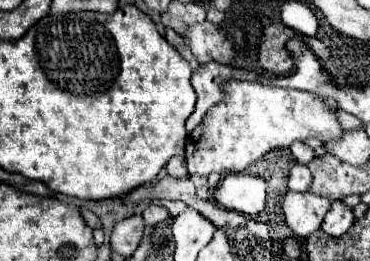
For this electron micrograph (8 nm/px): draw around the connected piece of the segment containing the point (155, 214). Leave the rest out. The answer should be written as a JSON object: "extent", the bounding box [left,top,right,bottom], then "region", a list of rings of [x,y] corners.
{"extent":[142,205,170,227],"region":[[[148,205],[144,209],[142,217],[144,217],[146,225],[155,227],[156,223],[160,223],[160,221],[164,221],[164,219],[170,217],[170,211],[166,207],[162,207],[162,205]]]}

